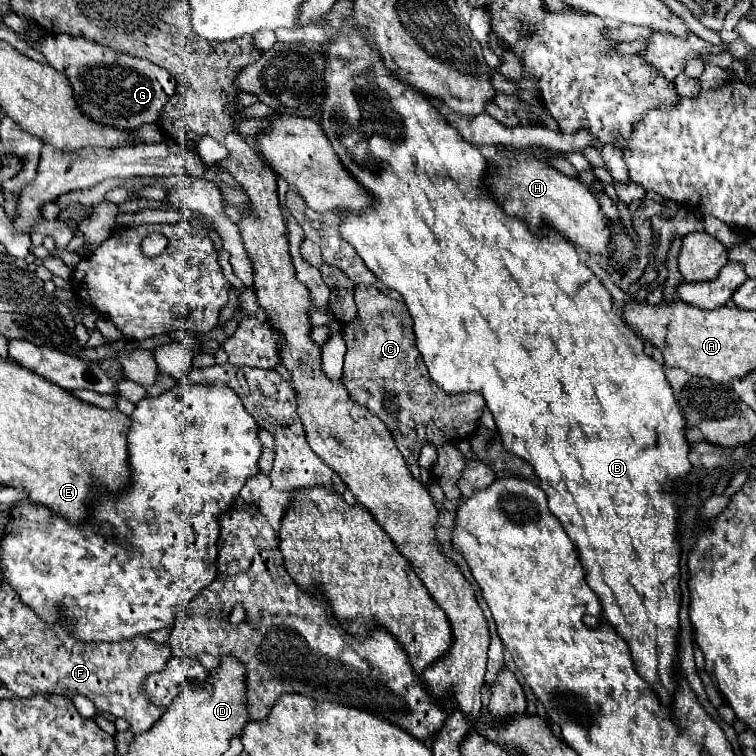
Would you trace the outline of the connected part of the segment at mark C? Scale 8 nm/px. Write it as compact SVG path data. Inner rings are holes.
M356 284L354 300L358 306L358 318L344 326L344 340L348 352L344 358L344 376L342 376L352 400L358 402L360 406L366 406L376 418L380 418L386 424L386 428L390 430L396 442L396 448L402 452L406 462L416 462L420 450L426 444L440 448L446 442L466 440L478 428L478 420L486 406L484 398L476 392L446 394L442 388L434 384L434 380L430 380L428 370L414 342L412 316L408 314L408 308L402 300L394 300L382 294L380 290L376 290L374 286L366 286L366 284Z

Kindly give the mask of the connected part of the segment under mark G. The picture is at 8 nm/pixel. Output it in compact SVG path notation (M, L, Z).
M48 34L48 36L50 36L48 64L52 68L56 68L58 72L62 72L70 80L70 86L74 88L74 100L78 100L78 108L82 108L82 112L86 112L86 116L90 116L90 120L94 120L98 124L136 130L146 122L156 122L162 106L176 92L176 84L170 78L170 74L166 70L162 70L160 66L150 64L148 60L120 54L120 52L116 52L104 44L92 42L84 36L72 36L72 34Z

